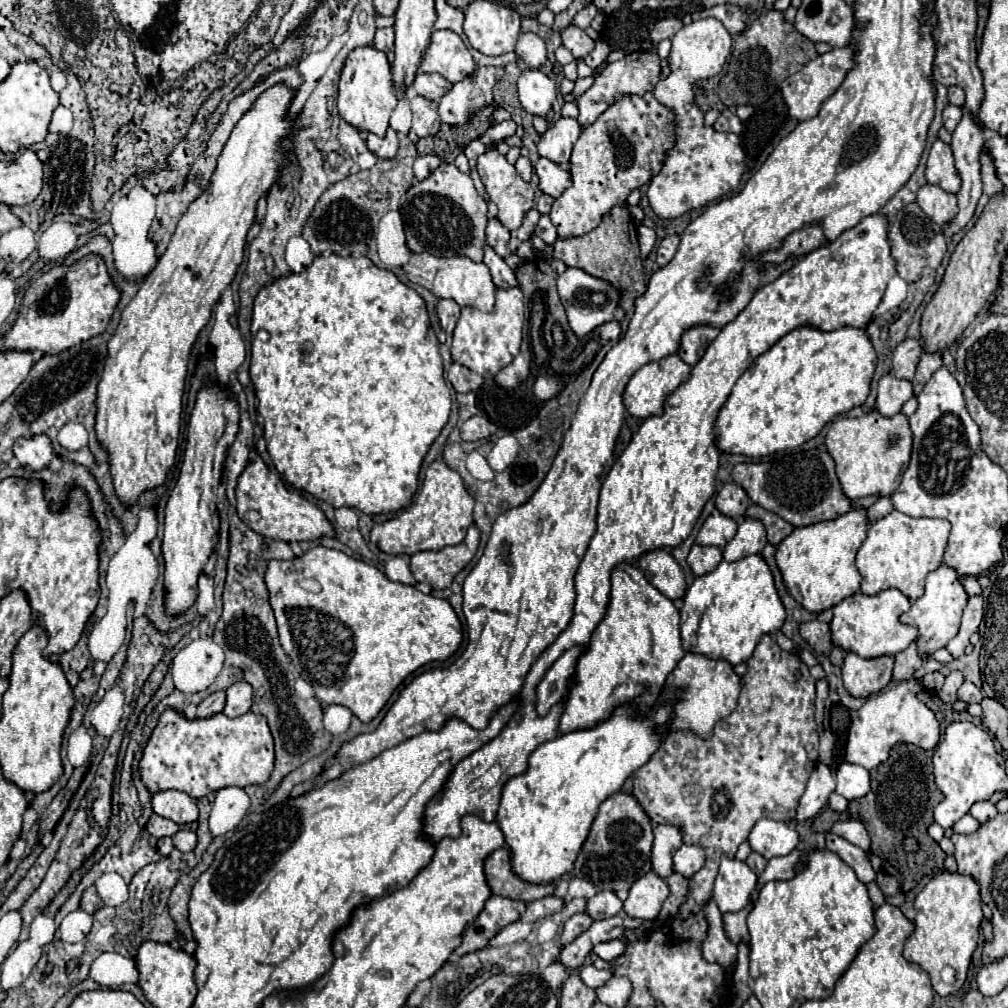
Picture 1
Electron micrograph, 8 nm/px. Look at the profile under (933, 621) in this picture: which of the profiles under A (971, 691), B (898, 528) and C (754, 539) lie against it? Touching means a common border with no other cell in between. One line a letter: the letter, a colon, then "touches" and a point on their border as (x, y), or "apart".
A: apart
B: touches (924, 582)
C: apart

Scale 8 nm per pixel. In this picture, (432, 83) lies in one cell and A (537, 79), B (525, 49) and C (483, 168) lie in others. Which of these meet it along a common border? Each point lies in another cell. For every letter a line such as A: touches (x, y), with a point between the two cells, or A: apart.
A: apart
B: apart
C: apart

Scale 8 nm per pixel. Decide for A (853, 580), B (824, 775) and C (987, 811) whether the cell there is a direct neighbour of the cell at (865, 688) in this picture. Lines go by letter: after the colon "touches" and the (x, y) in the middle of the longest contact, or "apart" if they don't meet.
A: apart
B: apart
C: apart

